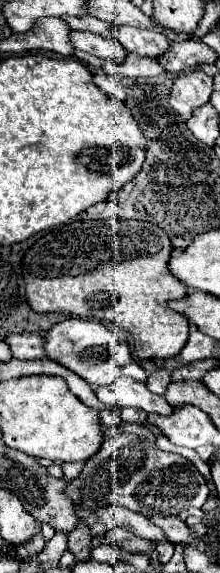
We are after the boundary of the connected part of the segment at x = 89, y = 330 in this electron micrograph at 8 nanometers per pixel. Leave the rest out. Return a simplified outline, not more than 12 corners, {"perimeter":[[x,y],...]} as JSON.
{"perimeter":[[66,319],[46,355],[92,387],[146,383],[128,343],[98,321]]}

